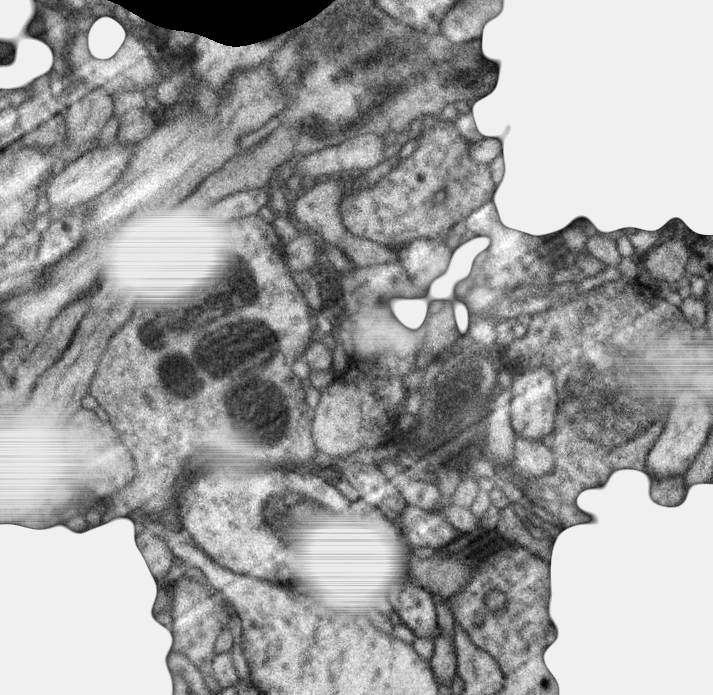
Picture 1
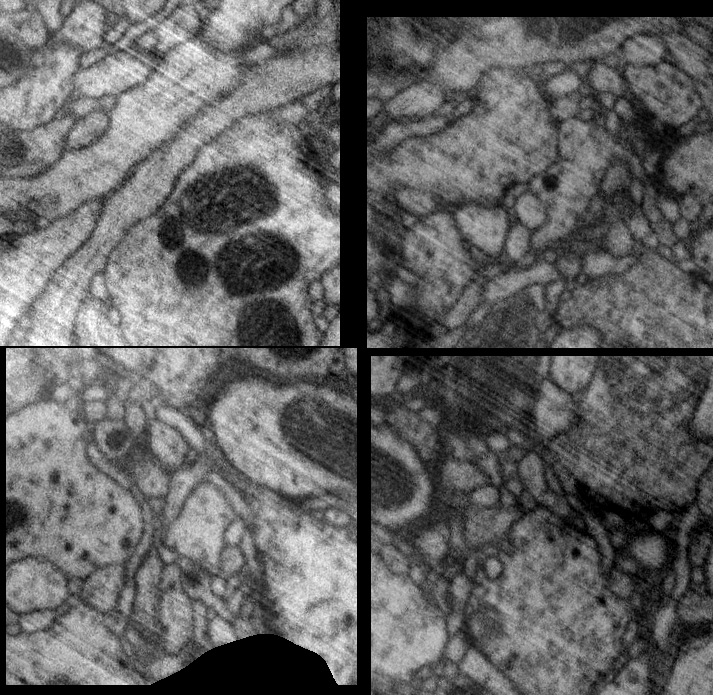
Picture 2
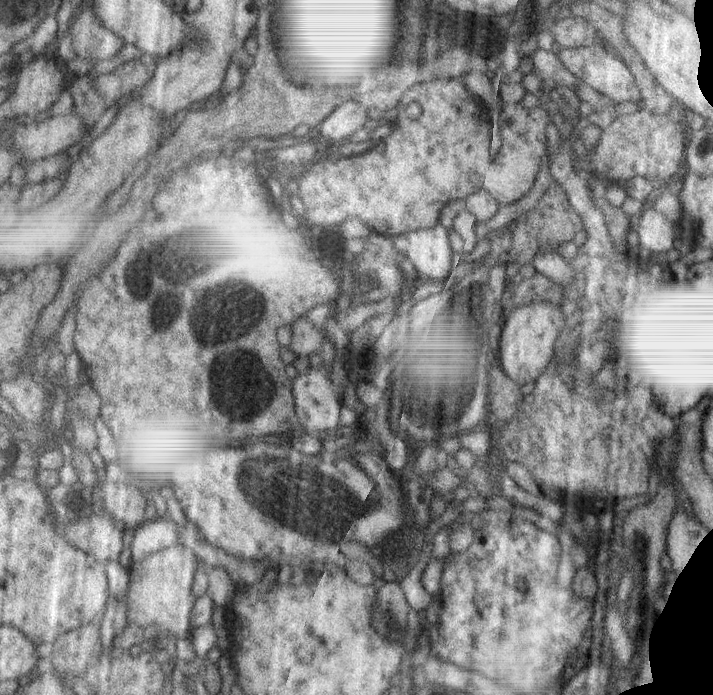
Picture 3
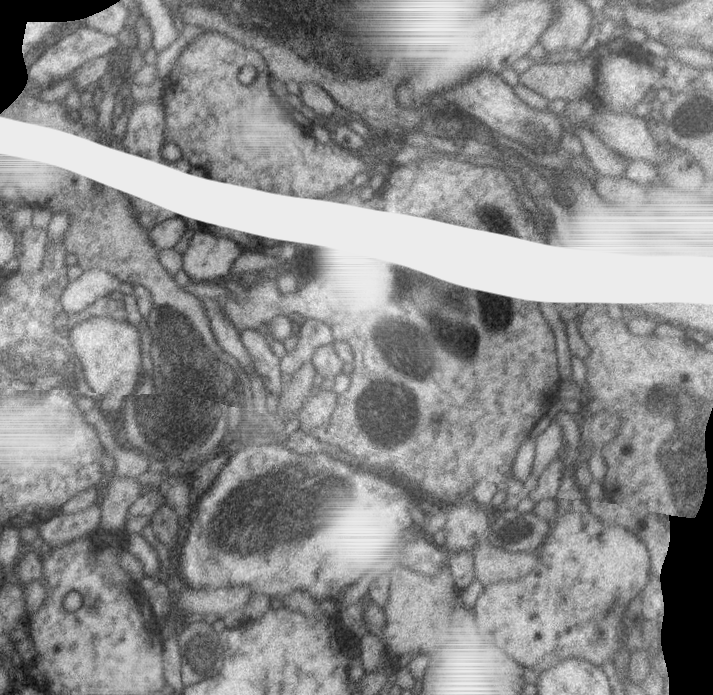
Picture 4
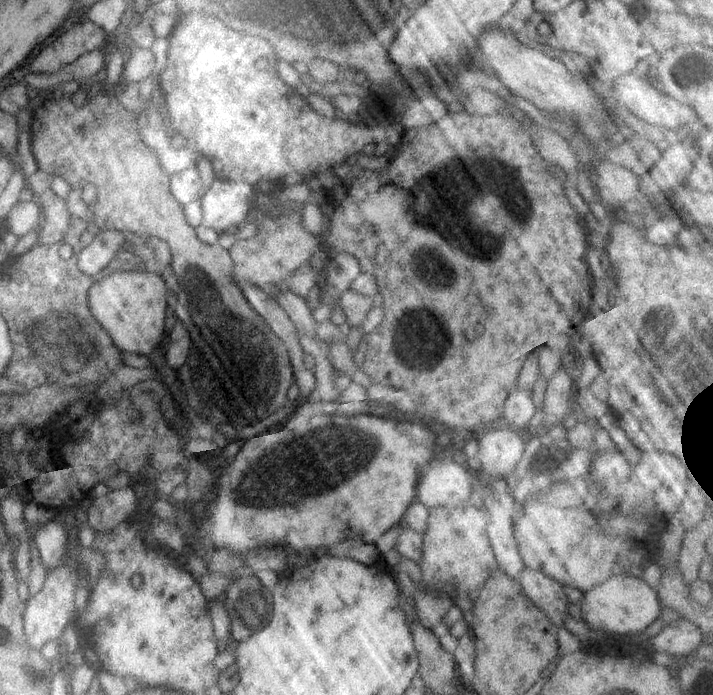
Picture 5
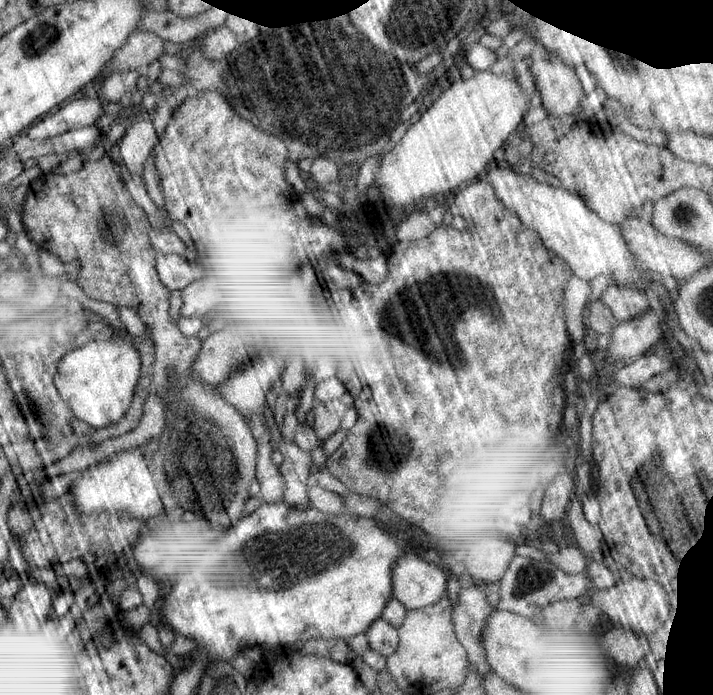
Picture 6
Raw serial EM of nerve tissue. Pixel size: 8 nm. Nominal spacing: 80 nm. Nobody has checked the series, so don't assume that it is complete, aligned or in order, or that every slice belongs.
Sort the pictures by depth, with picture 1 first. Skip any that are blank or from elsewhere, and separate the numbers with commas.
1, 2, 3, 4, 5, 6

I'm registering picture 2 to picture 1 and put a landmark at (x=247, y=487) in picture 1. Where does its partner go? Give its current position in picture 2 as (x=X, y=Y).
(x=270, y=390)

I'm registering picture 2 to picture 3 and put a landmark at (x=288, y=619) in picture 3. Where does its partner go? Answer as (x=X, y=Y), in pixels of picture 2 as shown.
(x=325, y=565)

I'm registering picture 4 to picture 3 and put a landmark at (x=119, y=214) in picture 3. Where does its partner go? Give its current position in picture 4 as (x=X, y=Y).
(x=531, y=206)

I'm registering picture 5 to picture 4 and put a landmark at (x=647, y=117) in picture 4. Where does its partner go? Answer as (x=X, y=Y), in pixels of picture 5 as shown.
(x=646, y=74)

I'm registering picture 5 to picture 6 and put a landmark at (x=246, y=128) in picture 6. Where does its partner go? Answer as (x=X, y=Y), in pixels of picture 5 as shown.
(x=245, y=36)

